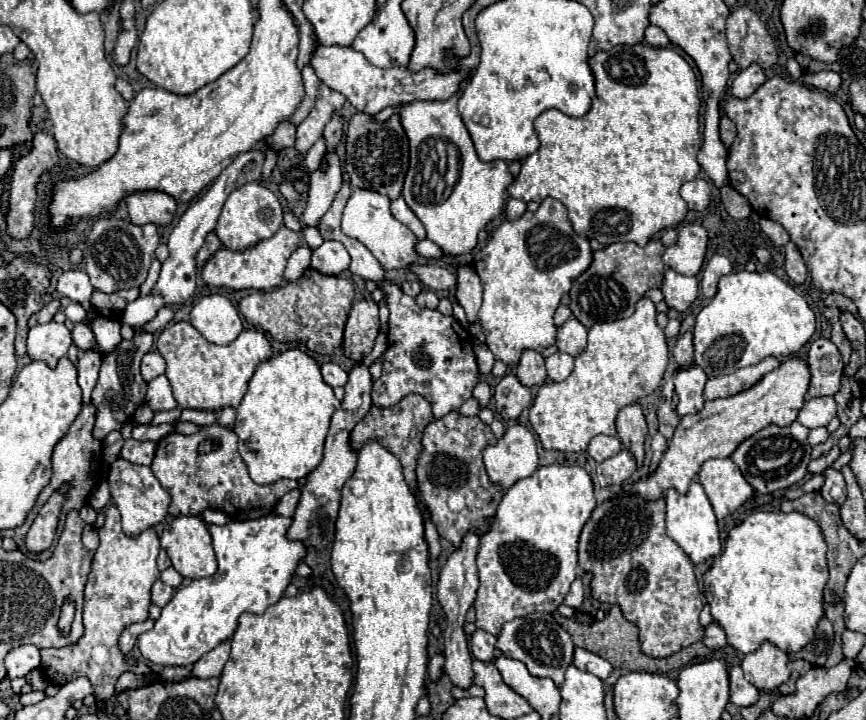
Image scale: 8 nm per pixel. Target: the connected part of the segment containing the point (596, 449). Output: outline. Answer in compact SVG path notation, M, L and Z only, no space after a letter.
M604 434L592 438L592 442L590 442L590 446L588 446L588 454L590 454L596 462L604 462L606 458L618 454L620 450L622 450L620 440L618 440L616 436L604 436Z

